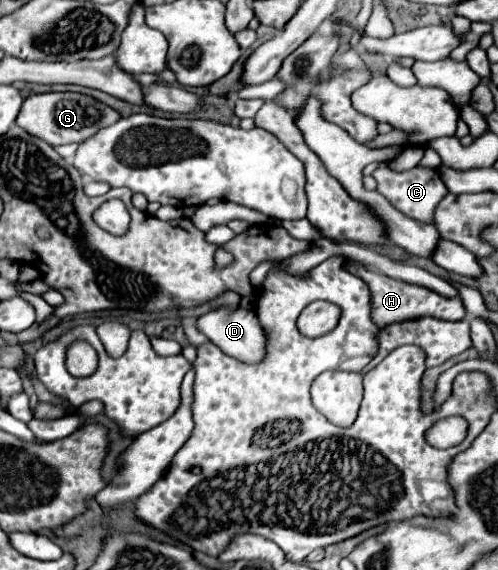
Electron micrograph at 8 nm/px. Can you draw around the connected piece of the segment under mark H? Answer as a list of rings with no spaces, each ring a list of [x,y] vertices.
[[[357,261],[349,263],[347,271],[353,275],[359,275],[367,283],[367,287],[371,291],[371,319],[377,327],[411,321],[411,319],[419,319],[419,317],[434,317],[445,319],[445,321],[461,321],[465,317],[465,307],[459,297],[449,299],[449,297],[443,297],[427,287],[405,283],[399,279],[391,279],[387,275],[381,275],[381,273],[367,269],[363,263],[357,263]]]

